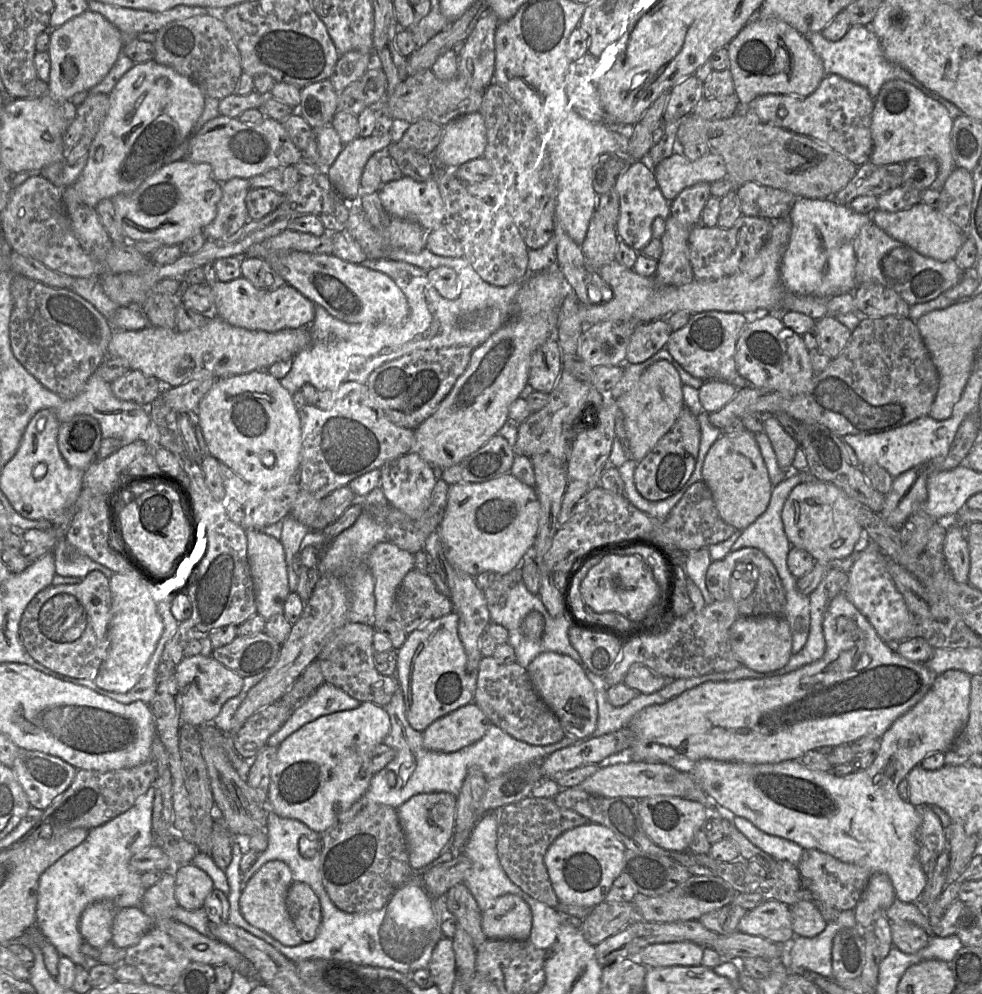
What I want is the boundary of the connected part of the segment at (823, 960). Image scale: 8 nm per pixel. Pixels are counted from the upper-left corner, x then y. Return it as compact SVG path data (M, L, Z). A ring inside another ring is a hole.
M843 910L838 918L827 923L825 929L815 937L794 936L792 942L786 946L787 967L790 972L802 974L805 971L812 971L824 977L832 977L832 943L834 936L844 928L857 927L855 911Z

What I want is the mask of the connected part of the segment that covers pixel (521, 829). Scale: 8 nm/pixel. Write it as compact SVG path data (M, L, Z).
M529 796L498 810L497 821L498 858L506 875L523 892L557 909L559 899L550 881L544 857L555 839L567 830L587 824L588 819L575 811L559 807L552 798Z

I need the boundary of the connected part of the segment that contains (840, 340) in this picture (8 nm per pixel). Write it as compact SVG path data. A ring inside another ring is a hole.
M828 314L815 321L818 348L831 359L838 356L847 345L852 331Z

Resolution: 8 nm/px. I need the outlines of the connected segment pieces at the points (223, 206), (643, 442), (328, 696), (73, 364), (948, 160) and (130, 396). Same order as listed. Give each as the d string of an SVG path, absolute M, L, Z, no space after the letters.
M233 178L222 183L222 197L218 203L217 215L203 232L207 240L232 242L250 220L246 197L251 191L248 179Z
M661 359L649 365L631 390L617 399L618 411L624 416L624 427L632 459L637 463L652 451L678 419L685 407L682 387L676 369L671 363Z
M324 682L292 710L282 727L269 737L267 745L278 747L284 739L303 725L321 716L354 709L359 704L360 701L350 697L343 690Z
M14 273L10 291L13 310L9 331L14 357L45 388L64 399L75 398L108 357L112 325L71 289L50 287Z
M890 80L884 83L874 99L871 134L873 149L869 162L874 165L904 164L919 157L931 157L938 163L938 175L933 186L940 190L956 167L951 153L951 130L954 119L938 101L930 98L912 84L903 80Z
M130 370L110 385L116 398L144 407L149 407L164 390L164 386L157 378L138 370Z

